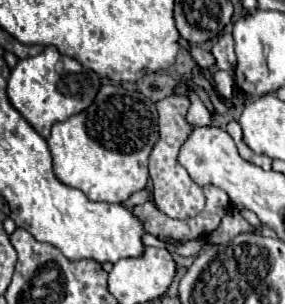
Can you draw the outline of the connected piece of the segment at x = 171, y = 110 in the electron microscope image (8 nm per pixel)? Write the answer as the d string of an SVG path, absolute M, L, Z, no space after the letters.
M173 94L169 98L159 100L155 106L159 110L159 142L155 144L155 148L149 156L149 178L153 184L153 202L159 210L173 219L197 216L205 206L203 190L199 184L195 184L191 180L187 170L177 162L179 148L183 146L183 142L189 138L189 134L195 128L193 124L189 124L185 120L185 114L191 106L191 100L187 96Z

